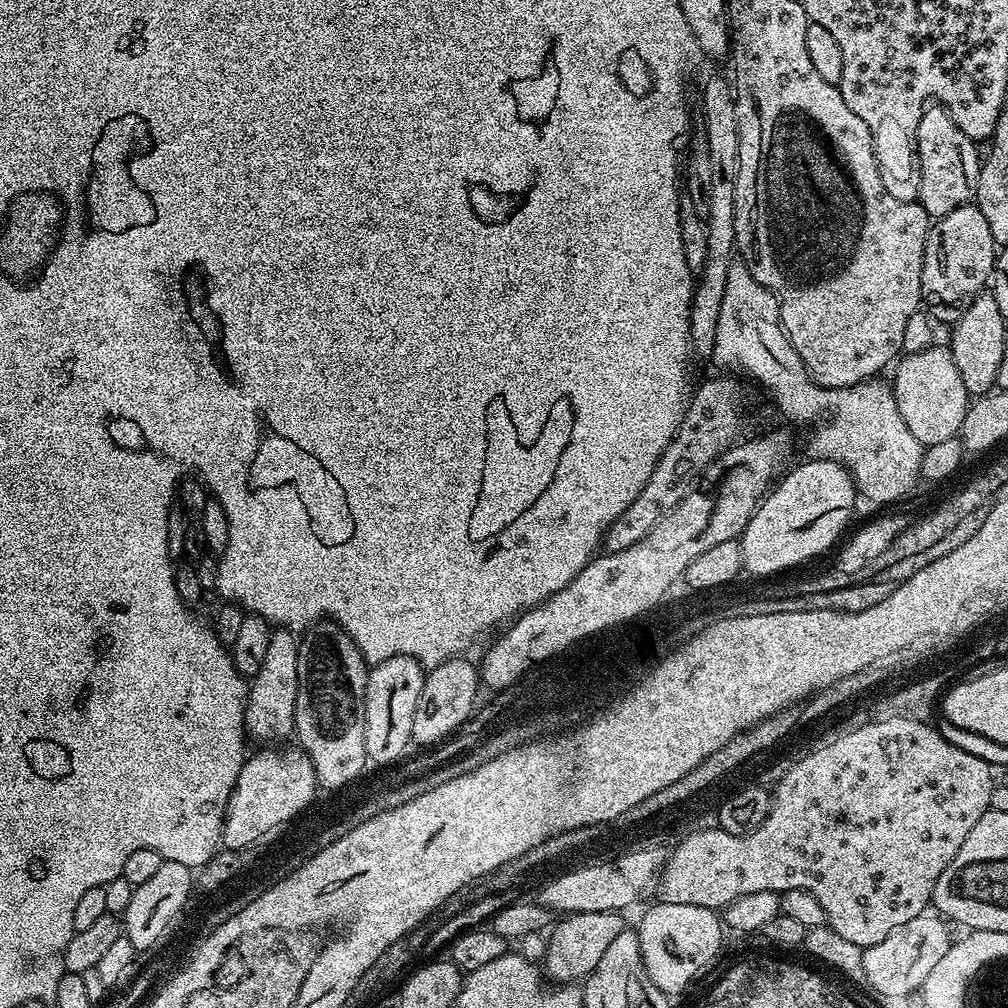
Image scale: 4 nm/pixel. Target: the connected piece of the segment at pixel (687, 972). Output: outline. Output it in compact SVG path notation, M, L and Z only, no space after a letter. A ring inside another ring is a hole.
M653 904L638 925L641 958L650 981L667 997L675 998L719 954L722 920L713 909L702 906Z

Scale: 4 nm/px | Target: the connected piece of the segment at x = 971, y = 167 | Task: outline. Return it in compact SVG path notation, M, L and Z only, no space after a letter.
M925 107L918 122L916 145L920 163L918 203L926 210L928 217L939 218L950 214L950 210L958 210L958 206L973 203L980 177L982 152L976 149L979 148L977 141L962 134L958 122L954 122L945 108Z

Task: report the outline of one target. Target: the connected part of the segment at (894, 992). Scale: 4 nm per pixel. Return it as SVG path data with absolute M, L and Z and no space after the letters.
M925 914L910 918L910 922L898 926L891 934L886 934L882 942L863 949L862 967L865 970L867 987L872 987L880 996L888 1000L900 1000L911 992L923 989L930 970L946 955L946 950L954 943L954 935L949 921L936 914Z

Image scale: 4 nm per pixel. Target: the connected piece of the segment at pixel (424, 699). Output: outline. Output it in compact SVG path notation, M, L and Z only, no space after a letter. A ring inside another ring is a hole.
M463 655L454 656L425 675L422 694L418 698L418 710L414 710L413 745L439 745L453 734L459 733L464 728L464 723L469 723L474 712L472 702L476 698L476 684L478 688L481 679L477 665L464 659L468 658Z

